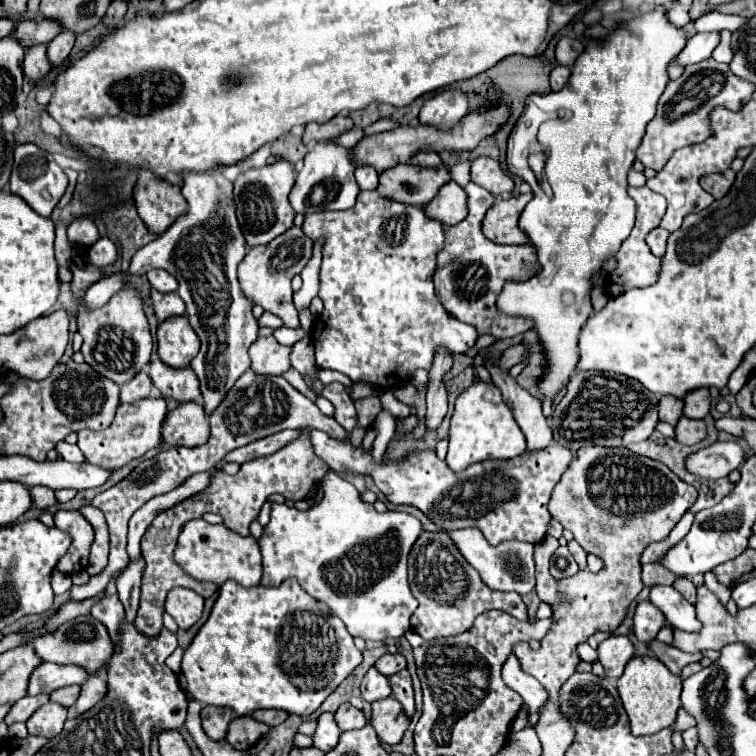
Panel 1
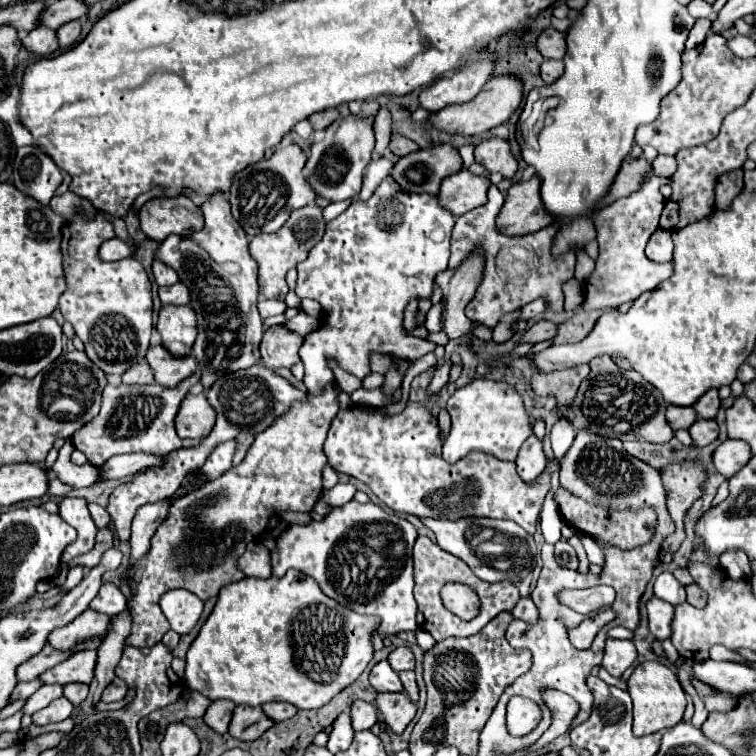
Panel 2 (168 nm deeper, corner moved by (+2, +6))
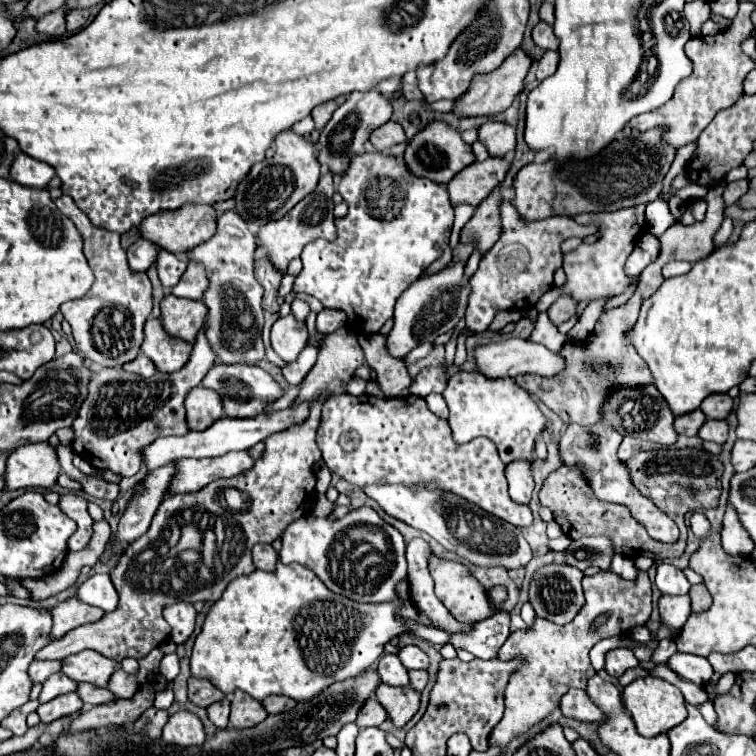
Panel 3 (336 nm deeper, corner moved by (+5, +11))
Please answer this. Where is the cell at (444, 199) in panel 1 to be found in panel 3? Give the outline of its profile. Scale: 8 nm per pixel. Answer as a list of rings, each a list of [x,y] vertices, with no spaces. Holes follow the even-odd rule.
[[[489,156],[483,162],[473,162],[469,168],[463,168],[449,184],[449,196],[451,204],[471,204],[477,206],[493,188],[497,188],[505,174],[509,172],[511,162],[507,158],[493,158]]]

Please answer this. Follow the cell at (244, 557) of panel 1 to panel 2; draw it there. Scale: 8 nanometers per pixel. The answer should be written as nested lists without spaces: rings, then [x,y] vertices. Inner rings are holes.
[[[250,541],[246,545],[244,555],[238,557],[236,567],[246,575],[246,577],[270,577],[270,551],[258,543],[258,541]]]

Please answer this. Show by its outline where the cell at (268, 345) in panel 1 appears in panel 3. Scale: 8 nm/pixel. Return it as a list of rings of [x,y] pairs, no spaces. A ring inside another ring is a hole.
[[[293,314],[279,318],[271,328],[271,346],[281,360],[293,362],[299,352],[307,346],[307,326],[305,322],[295,320]]]

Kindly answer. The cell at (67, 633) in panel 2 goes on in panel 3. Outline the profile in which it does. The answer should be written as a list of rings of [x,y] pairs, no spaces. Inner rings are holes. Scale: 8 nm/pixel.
[[[67,598],[65,602],[59,602],[53,610],[51,610],[51,618],[53,618],[53,628],[51,628],[51,636],[53,638],[61,638],[63,634],[67,634],[69,630],[89,624],[89,622],[97,622],[105,612],[101,608],[89,606],[85,602],[81,602],[79,598]]]

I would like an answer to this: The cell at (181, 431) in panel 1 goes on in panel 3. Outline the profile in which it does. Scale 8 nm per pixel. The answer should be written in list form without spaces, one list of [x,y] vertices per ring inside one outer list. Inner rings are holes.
[[[197,386],[189,392],[185,408],[187,408],[187,424],[191,430],[205,430],[223,416],[221,396],[203,386]]]

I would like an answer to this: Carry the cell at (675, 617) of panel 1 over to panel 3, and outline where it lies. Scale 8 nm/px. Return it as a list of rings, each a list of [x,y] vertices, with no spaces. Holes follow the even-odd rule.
[[[661,564],[656,569],[655,585],[662,594],[666,595],[686,595],[691,588],[683,570],[671,564]]]

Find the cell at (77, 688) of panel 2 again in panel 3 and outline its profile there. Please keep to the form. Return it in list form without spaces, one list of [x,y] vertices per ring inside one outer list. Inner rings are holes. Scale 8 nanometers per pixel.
[[[79,684],[77,694],[87,706],[99,706],[99,704],[111,704],[117,700],[117,696],[107,688],[97,688],[93,684]]]

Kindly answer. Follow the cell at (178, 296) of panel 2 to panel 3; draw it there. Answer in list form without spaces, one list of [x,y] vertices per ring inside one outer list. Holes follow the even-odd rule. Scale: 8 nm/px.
[[[193,260],[193,270],[191,268],[185,270],[181,284],[177,284],[177,288],[171,288],[171,294],[181,298],[191,298],[191,300],[201,300],[207,286],[209,286],[209,280],[207,280],[205,266]]]

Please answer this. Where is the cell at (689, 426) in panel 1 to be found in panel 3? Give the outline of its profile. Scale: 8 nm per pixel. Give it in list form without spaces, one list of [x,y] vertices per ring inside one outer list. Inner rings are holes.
[[[707,420],[707,424],[699,432],[699,438],[701,440],[713,440],[717,444],[725,444],[727,432],[729,432],[729,426],[725,420]]]

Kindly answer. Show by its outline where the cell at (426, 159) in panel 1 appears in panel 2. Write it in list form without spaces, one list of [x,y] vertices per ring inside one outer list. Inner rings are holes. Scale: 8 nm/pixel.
[[[392,135],[392,139],[390,139],[390,151],[396,153],[398,157],[404,157],[408,153],[416,153],[418,149],[420,147],[412,139],[406,139],[402,135]]]

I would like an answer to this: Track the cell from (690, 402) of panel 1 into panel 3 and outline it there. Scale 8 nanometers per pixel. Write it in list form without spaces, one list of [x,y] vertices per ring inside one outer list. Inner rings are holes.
[[[713,394],[707,396],[701,404],[701,410],[705,412],[707,418],[715,420],[725,420],[733,412],[733,398],[729,394]]]

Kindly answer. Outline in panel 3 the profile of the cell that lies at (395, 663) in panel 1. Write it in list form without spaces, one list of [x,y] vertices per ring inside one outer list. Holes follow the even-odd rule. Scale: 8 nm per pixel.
[[[413,644],[403,646],[403,648],[399,650],[399,658],[401,658],[403,666],[409,668],[409,670],[411,670],[411,668],[423,668],[423,670],[429,668],[429,656],[427,656],[421,648],[417,648],[417,646],[413,646]]]

